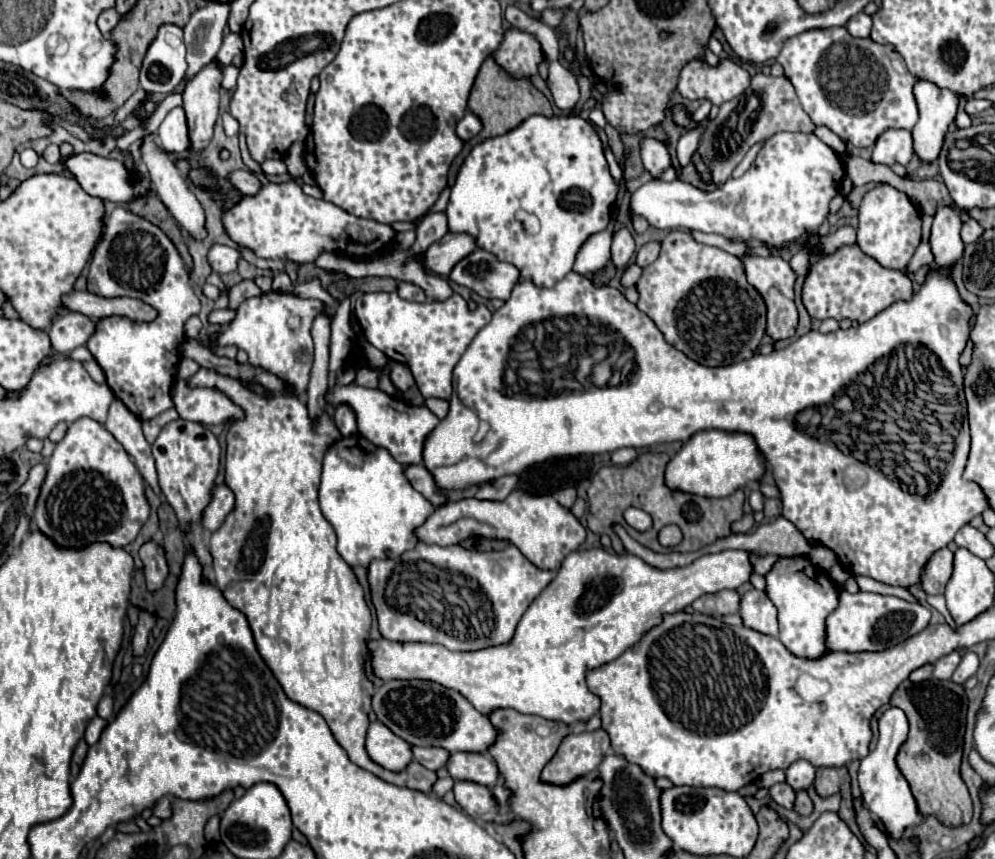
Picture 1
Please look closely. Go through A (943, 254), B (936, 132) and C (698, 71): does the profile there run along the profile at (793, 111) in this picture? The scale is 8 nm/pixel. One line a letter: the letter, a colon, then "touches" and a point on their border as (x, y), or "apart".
A: apart
B: apart
C: touches (738, 95)

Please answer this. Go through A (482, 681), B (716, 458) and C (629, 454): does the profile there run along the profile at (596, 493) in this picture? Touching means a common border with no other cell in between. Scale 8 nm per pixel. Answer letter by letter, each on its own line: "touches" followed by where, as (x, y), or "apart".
A: touches (617, 552)
B: touches (688, 491)
C: touches (628, 463)

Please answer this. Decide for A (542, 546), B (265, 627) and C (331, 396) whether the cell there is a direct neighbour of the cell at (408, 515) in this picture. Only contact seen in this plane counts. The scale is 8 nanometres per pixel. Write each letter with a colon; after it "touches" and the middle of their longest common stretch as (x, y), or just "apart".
A: touches (421, 525)
B: touches (321, 510)
C: touches (381, 447)

